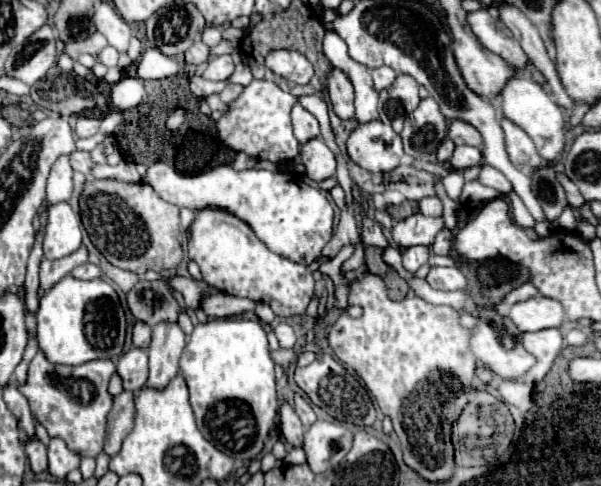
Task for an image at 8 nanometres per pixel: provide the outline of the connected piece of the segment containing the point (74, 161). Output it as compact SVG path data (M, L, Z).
M76 150L70 154L70 166L82 174L88 174L90 168L92 168L92 160L90 160L90 154L88 152L82 152L82 150Z

